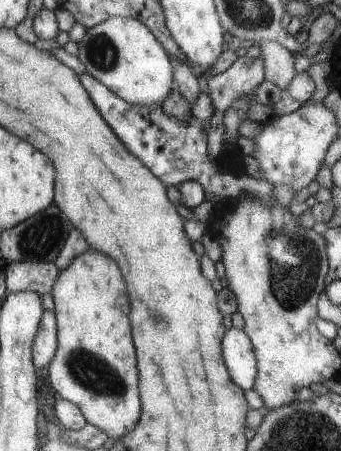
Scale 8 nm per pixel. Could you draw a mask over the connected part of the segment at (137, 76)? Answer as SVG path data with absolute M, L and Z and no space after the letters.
M111 16L87 28L77 43L77 58L109 91L133 105L163 103L174 89L173 63L151 30L138 19Z

